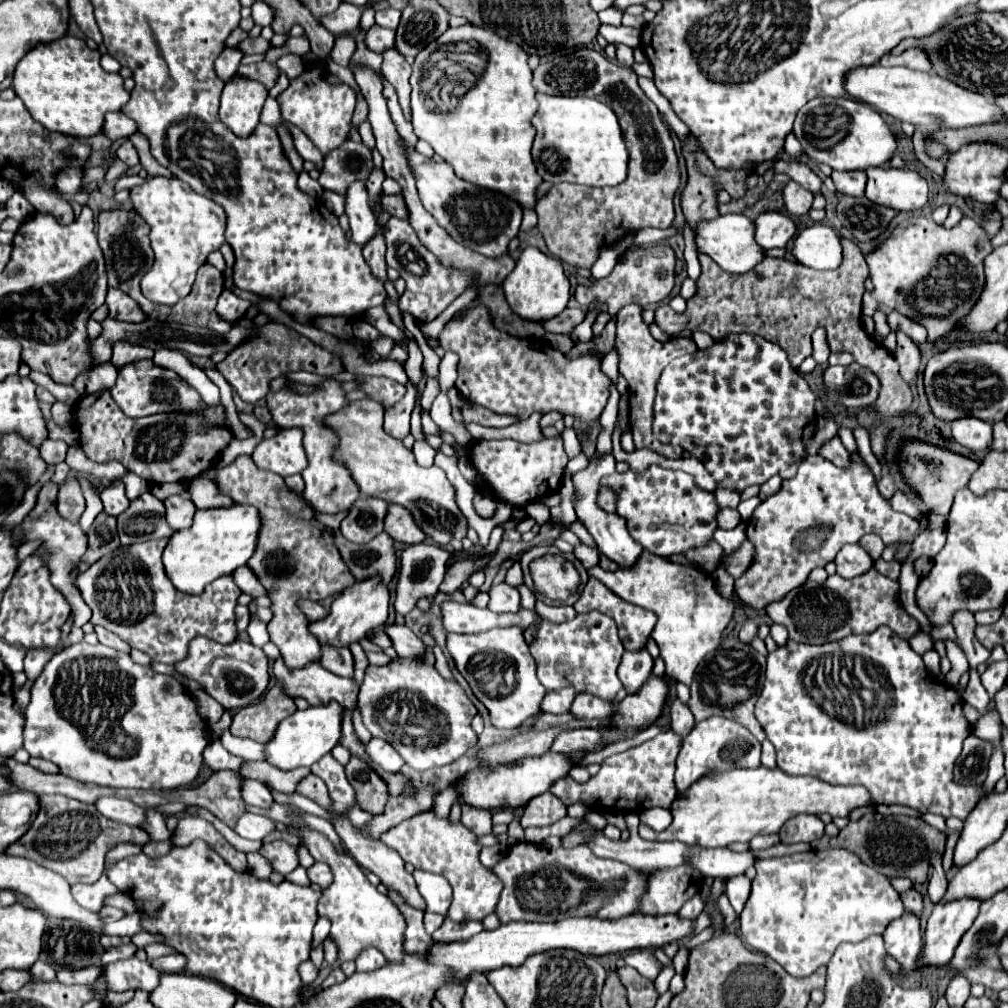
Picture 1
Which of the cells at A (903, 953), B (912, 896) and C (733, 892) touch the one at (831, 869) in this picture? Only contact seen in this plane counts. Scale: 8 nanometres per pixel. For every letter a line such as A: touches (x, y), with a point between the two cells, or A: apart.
A: touches (891, 921)
B: touches (901, 900)
C: touches (747, 897)

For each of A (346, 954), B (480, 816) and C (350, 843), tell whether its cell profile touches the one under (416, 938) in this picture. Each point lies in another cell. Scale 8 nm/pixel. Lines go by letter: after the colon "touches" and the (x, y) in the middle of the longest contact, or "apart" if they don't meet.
A: touches (403, 916)
B: apart
C: touches (404, 901)

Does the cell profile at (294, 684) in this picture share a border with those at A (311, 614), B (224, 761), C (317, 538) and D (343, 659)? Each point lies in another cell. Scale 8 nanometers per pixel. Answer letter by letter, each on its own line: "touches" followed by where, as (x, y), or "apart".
A: apart
B: apart
C: touches (298, 666)
D: touches (333, 672)

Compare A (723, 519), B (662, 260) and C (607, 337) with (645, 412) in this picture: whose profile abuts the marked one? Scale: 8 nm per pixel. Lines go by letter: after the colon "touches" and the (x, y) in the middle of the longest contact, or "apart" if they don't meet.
A: apart
B: touches (629, 304)
C: touches (615, 332)

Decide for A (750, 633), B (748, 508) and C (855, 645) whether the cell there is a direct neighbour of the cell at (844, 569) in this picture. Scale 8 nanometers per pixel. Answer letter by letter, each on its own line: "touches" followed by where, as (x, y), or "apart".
A: apart
B: apart
C: apart

